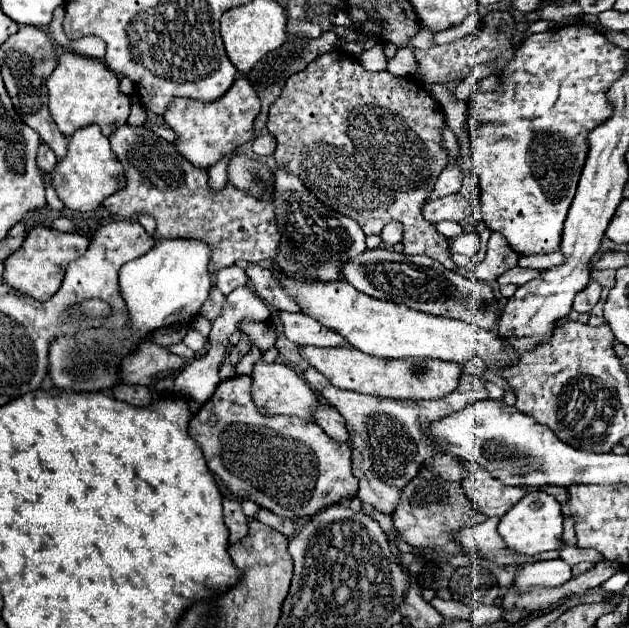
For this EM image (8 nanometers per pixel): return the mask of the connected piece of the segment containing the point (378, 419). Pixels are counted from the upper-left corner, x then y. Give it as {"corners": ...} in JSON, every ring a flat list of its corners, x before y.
{"corners":[[311,366,305,370,303,378,327,404,337,408,347,422,349,444,353,448,353,474,359,480,359,500,387,516,395,512,403,488,417,476,421,464,441,452,429,434,429,424,487,398,483,380,467,372,461,374,459,386,451,394,437,400,391,400,341,390]]}

